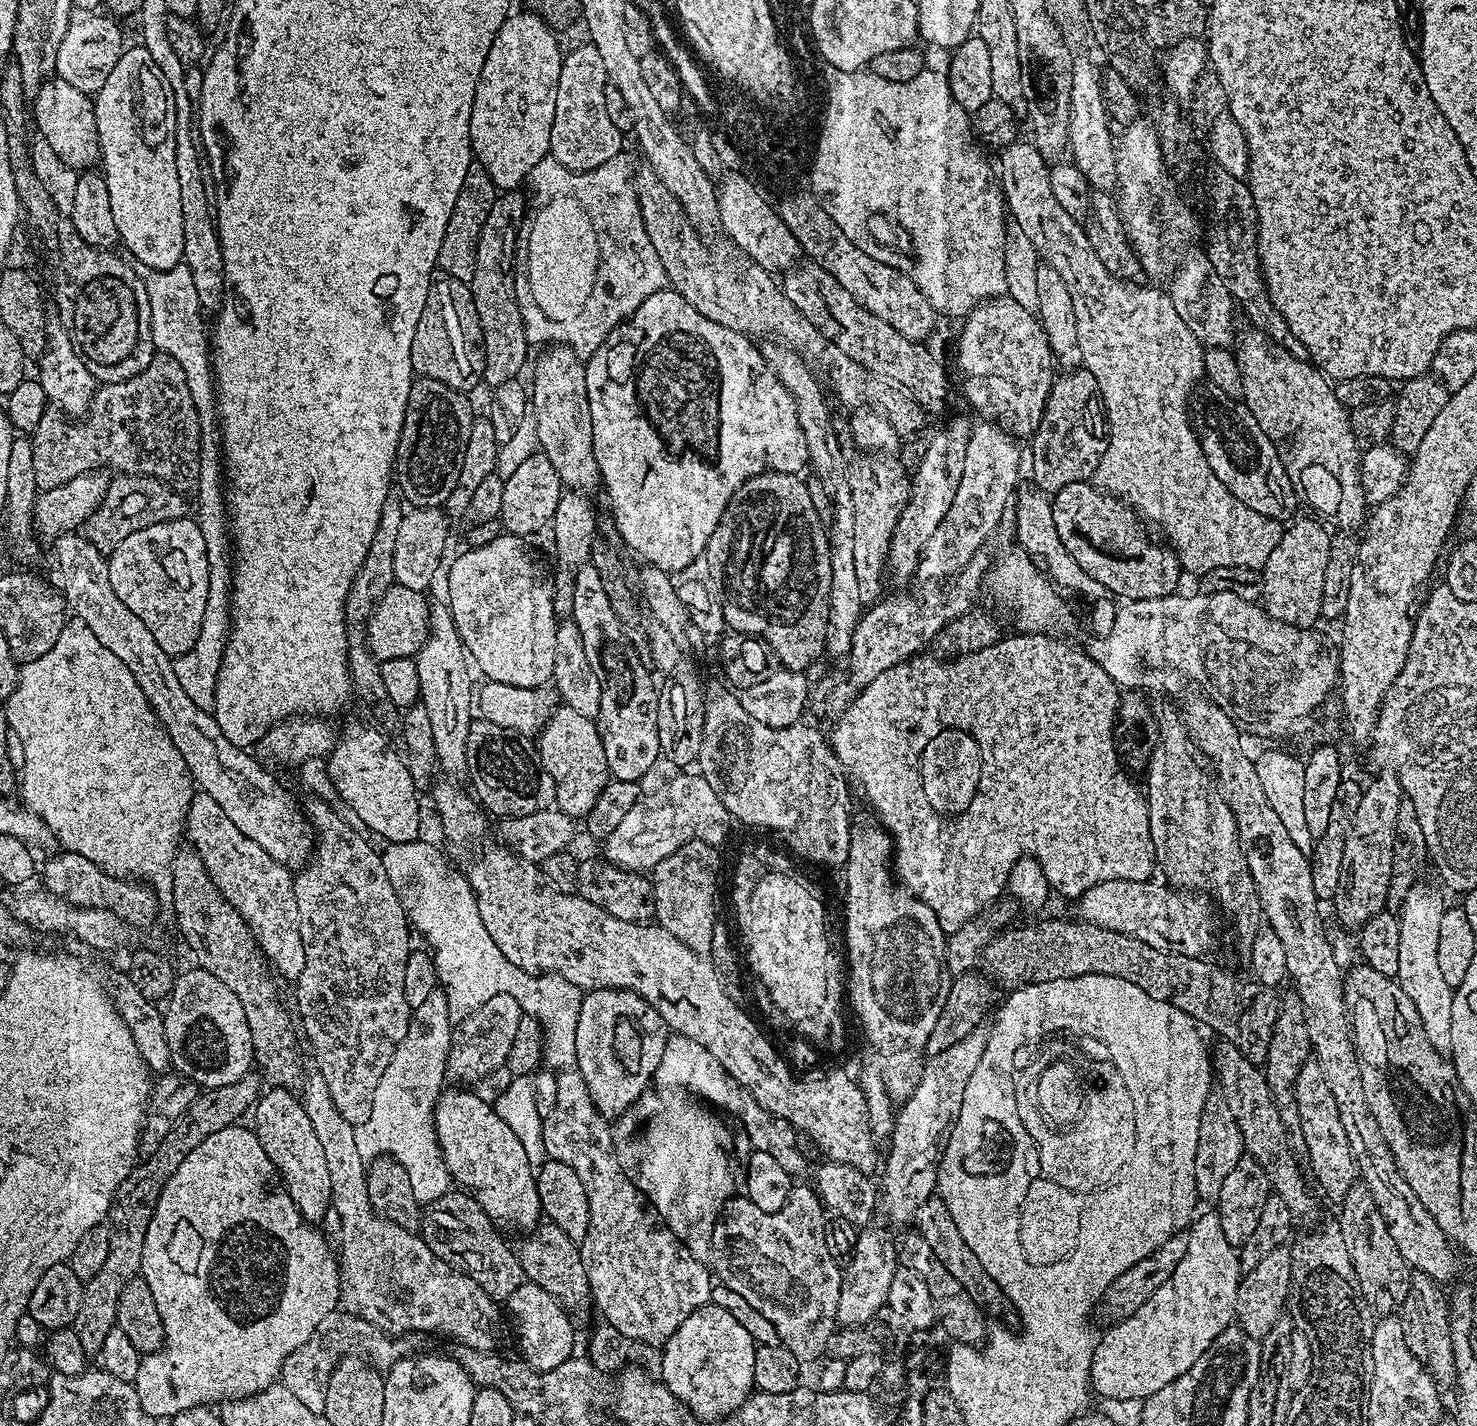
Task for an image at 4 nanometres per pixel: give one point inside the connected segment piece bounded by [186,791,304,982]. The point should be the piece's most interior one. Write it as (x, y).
(260, 889)

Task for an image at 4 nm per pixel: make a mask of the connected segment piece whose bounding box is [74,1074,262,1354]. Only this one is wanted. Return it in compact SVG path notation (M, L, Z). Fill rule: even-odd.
M254 1074L240 1076L236 1082L228 1086L218 1086L217 1088L207 1089L205 1098L200 1098L195 1104L189 1106L177 1123L168 1129L166 1138L162 1138L162 1142L158 1146L158 1150L147 1153L132 1169L129 1176L116 1187L116 1193L112 1199L112 1205L108 1208L106 1217L108 1228L108 1237L110 1238L110 1252L106 1254L106 1262L102 1266L102 1270L98 1270L98 1274L94 1274L94 1278L90 1278L84 1285L84 1305L78 1310L76 1315L75 1330L78 1338L82 1338L82 1350L86 1350L89 1354L99 1354L102 1350L102 1341L106 1338L106 1334L114 1327L116 1323L116 1311L118 1310L118 1294L122 1294L122 1286L126 1286L126 1282L130 1277L137 1275L140 1271L140 1263L142 1262L142 1246L146 1242L146 1230L148 1224L152 1221L152 1215L156 1209L156 1199L162 1194L162 1190L166 1186L166 1182L172 1176L173 1170L184 1161L186 1154L190 1154L192 1148L198 1147L205 1138L212 1132L217 1132L223 1128L233 1127L237 1123L236 1120L244 1111L253 1107L254 1101L259 1097L262 1091L260 1080Z

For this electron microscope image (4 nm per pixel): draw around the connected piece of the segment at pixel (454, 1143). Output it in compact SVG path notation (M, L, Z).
M466 1090L443 1091L434 1108L433 1123L437 1132L438 1146L441 1148L442 1158L448 1167L451 1179L461 1189L470 1190L475 1200L480 1203L482 1210L501 1229L508 1227L531 1230L541 1223L540 1199L536 1189L534 1164L531 1164L530 1153L518 1142L518 1134L510 1130L506 1121L495 1112L495 1107L480 1098L478 1095Z

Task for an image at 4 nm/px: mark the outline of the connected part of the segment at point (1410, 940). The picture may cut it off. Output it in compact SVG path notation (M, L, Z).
M1413 883L1408 889L1404 908L1398 913L1400 918L1400 934L1398 937L1398 974L1395 981L1400 989L1414 1002L1414 1010L1418 1010L1418 1018L1422 1018L1422 1030L1426 1030L1426 1038L1441 1054L1451 1053L1450 1022L1454 1022L1453 989L1446 986L1438 966L1438 933L1442 922L1442 914L1446 907L1445 893L1432 884Z

